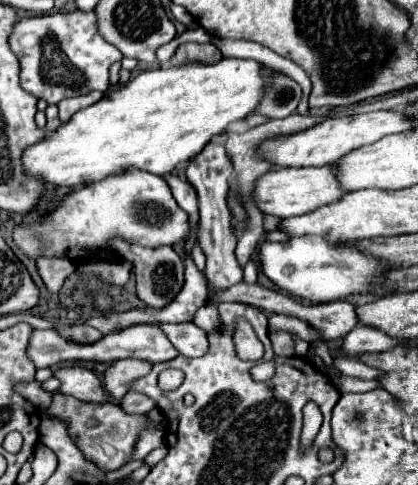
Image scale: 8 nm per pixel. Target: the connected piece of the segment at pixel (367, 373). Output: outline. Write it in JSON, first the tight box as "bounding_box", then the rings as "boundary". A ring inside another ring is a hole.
{"bounding_box":[334,357,380,379],"boundary":[[[334,357],[334,365],[340,369],[342,375],[352,375],[352,377],[360,377],[360,379],[374,379],[380,373],[376,373],[376,369],[370,369],[368,365],[362,365],[356,357]]]}

